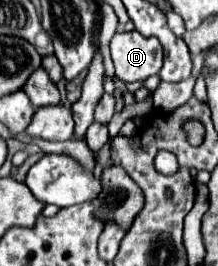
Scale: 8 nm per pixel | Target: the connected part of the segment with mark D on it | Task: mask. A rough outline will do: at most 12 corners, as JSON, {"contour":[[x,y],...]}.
{"contour":[[138,31],[110,43],[116,77],[144,81],[162,69],[162,45]]}

